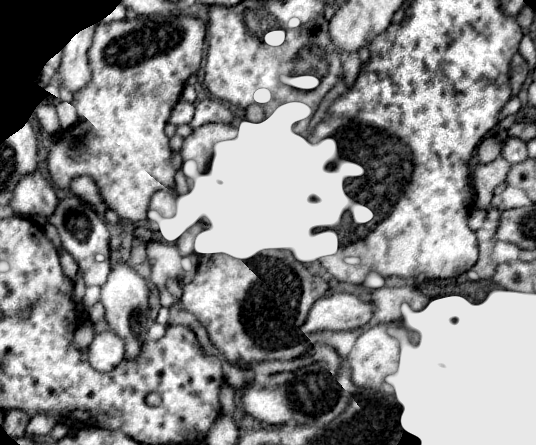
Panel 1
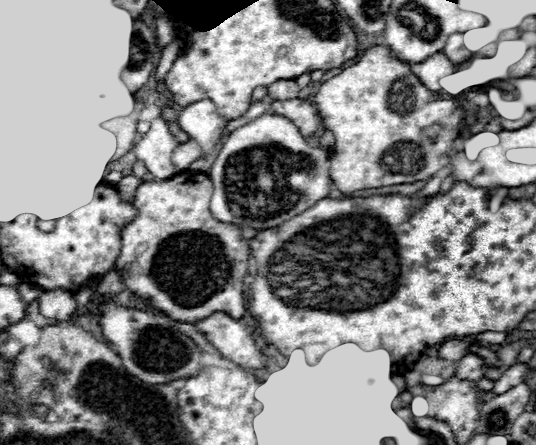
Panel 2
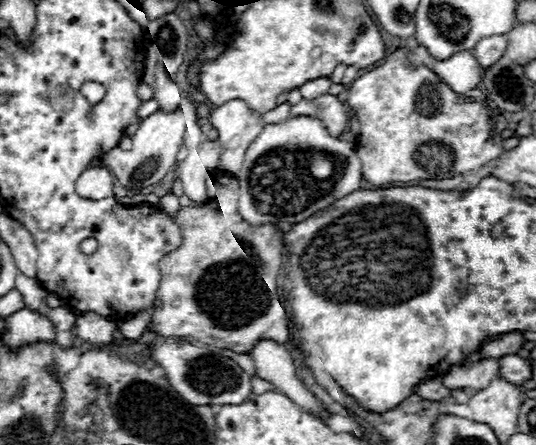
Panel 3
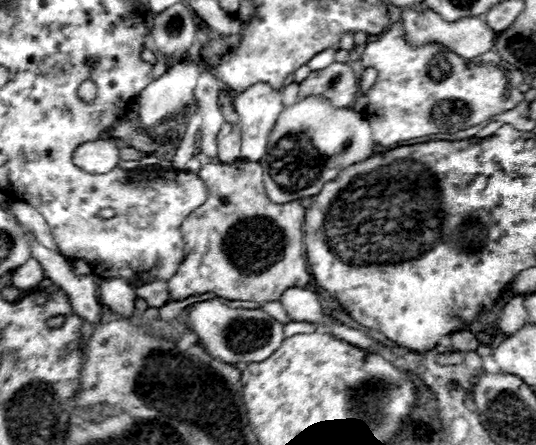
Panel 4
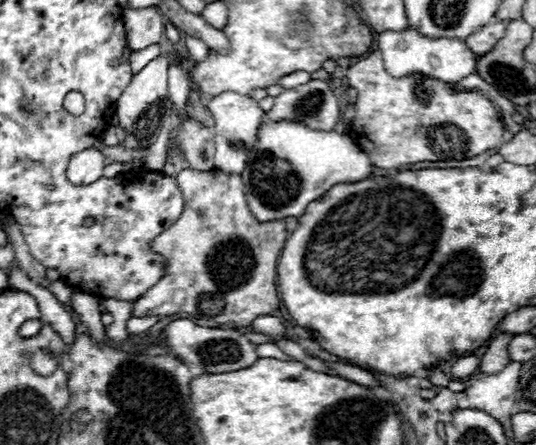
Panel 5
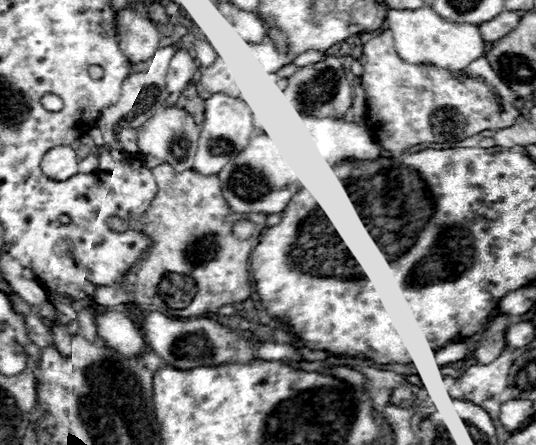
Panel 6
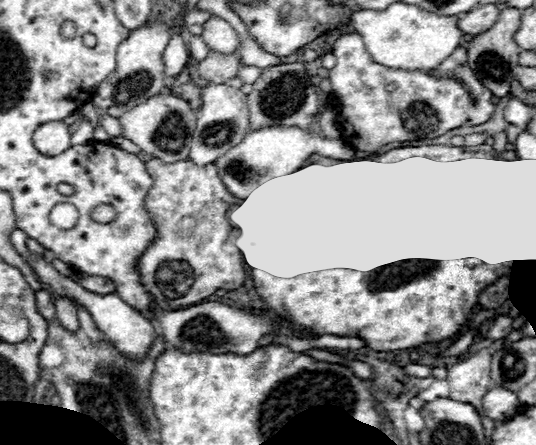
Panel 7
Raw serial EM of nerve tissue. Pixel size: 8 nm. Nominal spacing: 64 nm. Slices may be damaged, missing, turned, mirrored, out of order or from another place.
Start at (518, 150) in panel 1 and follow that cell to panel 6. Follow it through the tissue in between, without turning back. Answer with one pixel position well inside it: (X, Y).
(520, 335)

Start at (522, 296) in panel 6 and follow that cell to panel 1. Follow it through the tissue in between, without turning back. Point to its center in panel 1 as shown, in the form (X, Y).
(489, 151)

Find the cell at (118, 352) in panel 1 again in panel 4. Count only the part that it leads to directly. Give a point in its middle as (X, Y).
(97, 157)

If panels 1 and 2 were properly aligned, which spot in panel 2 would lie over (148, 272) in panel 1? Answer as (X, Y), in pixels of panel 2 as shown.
(138, 141)

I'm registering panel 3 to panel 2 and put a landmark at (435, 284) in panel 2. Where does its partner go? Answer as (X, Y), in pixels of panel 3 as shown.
(467, 282)

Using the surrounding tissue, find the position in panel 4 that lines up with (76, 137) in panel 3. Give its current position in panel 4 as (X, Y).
(72, 109)

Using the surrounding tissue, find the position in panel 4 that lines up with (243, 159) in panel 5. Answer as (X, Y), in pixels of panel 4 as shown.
(266, 152)

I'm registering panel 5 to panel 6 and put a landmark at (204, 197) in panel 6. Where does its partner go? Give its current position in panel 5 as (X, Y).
(233, 206)

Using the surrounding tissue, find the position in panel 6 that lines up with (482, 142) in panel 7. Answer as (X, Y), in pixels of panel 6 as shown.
(513, 143)

